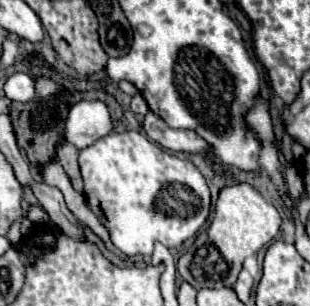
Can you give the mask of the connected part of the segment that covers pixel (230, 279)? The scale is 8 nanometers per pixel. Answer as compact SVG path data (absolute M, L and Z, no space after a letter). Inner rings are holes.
M234 184L228 188L220 190L220 198L216 202L216 212L214 212L214 220L210 224L210 228L206 230L210 242L216 246L216 250L204 250L198 252L198 260L194 260L188 268L186 274L182 274L186 278L186 282L190 280L190 276L194 278L192 284L196 290L200 288L232 288L238 280L238 274L242 270L242 262L246 256L256 254L262 246L266 246L268 242L272 242L272 238L278 234L282 224L282 218L278 214L278 210L266 202L252 186L248 184ZM212 252L218 252L218 258L210 258Z

